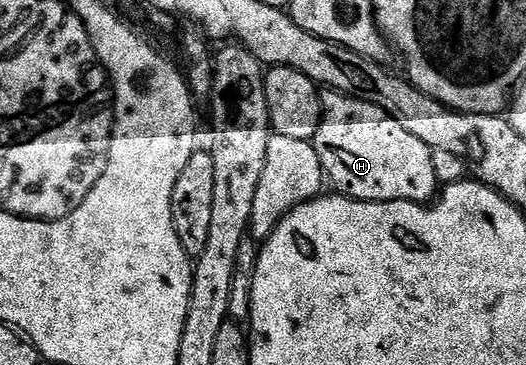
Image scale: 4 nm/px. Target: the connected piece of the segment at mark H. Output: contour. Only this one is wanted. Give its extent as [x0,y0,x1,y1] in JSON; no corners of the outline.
[312,91,439,203]

